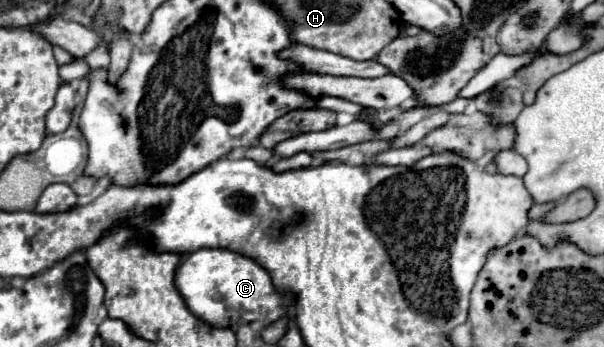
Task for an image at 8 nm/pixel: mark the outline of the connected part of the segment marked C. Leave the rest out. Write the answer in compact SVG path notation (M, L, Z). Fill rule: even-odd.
M198 249L184 255L176 269L176 287L184 295L188 309L212 327L230 327L238 321L252 323L258 319L270 325L288 311L264 267L228 249Z

